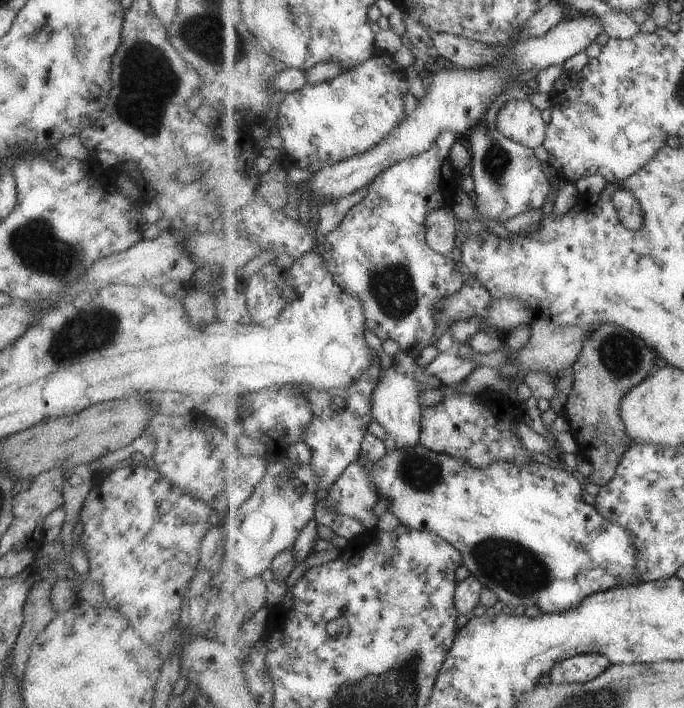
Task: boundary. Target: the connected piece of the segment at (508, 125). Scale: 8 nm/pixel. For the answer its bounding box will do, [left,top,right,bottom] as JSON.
[495,99,548,148]

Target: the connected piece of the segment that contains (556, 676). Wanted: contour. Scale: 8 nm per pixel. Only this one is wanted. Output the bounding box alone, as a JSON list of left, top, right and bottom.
[549,654,611,684]

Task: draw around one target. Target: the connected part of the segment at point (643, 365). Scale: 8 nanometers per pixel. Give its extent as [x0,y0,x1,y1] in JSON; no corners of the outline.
[565,323,659,488]

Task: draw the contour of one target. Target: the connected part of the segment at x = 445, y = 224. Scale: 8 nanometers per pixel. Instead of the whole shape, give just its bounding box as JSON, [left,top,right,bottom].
[427,208,457,256]

